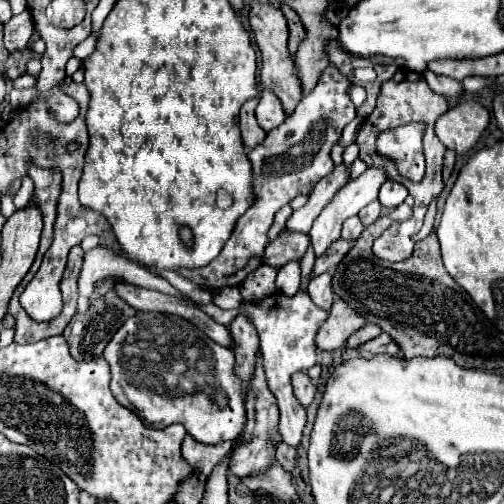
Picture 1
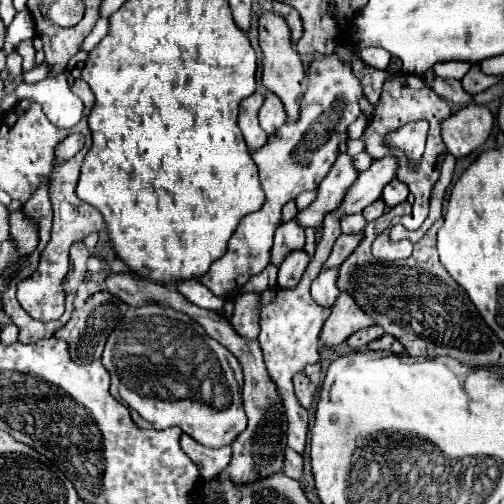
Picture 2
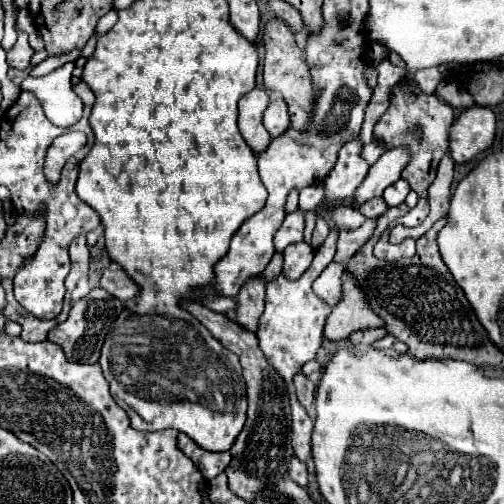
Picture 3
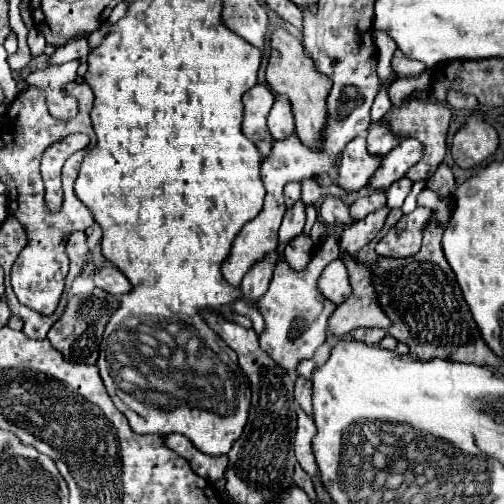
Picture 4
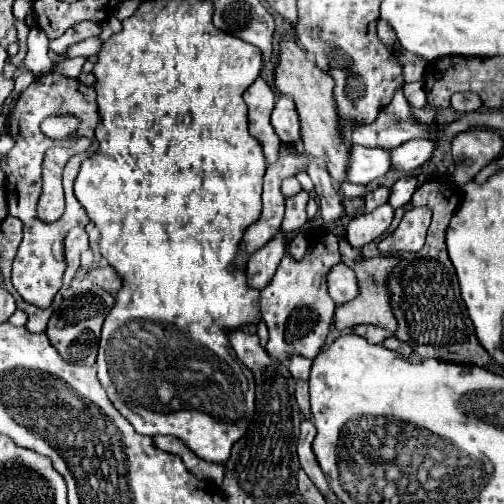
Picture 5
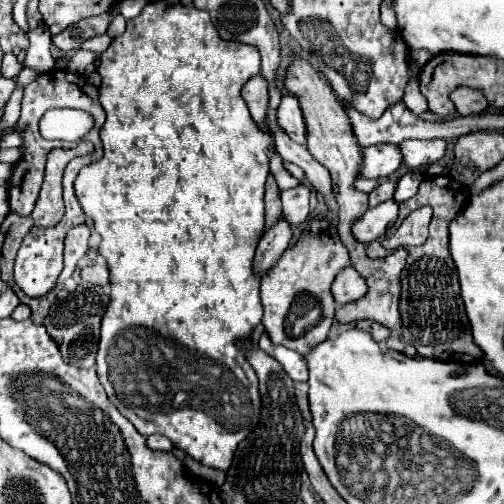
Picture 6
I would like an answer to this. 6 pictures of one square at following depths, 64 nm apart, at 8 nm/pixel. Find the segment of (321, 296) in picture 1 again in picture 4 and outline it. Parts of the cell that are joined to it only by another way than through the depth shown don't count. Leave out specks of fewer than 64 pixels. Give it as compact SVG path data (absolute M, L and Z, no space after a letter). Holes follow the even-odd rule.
M334 260L332 264L328 264L318 280L318 288L322 292L324 298L332 300L334 304L342 304L348 294L352 292L350 290L350 284L348 284L348 272L346 272L346 266L342 260Z

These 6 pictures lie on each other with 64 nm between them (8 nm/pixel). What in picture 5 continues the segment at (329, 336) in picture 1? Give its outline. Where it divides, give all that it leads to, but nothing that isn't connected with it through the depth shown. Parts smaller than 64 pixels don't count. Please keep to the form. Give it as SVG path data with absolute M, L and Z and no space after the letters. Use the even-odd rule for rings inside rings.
M340 240L340 254L342 254L342 262L352 268L356 272L356 278L358 278L358 296L342 306L336 308L334 312L334 328L336 330L350 330L358 324L372 324L372 326L380 326L380 328L386 328L390 332L396 330L396 320L392 316L392 310L388 306L388 292L386 292L386 276L390 272L390 268L398 262L396 258L390 258L390 256L382 256L382 258L362 258L360 250L354 250L346 240Z

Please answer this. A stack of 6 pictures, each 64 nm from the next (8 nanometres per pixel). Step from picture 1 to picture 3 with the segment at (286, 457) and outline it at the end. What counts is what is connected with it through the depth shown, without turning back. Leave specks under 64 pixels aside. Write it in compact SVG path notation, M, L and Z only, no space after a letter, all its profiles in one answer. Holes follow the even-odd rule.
M292 456L290 460L290 466L288 466L288 476L298 482L302 488L306 488L308 484L308 474L306 474L306 464L302 460L298 460L296 456Z

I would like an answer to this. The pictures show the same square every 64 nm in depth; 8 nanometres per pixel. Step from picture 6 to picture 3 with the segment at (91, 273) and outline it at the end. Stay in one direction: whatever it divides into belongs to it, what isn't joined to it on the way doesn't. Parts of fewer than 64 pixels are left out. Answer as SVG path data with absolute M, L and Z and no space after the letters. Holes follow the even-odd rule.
M106 268L102 278L100 278L100 286L106 292L112 292L112 296L116 296L118 300L134 300L140 294L140 286L124 272L124 270L110 270Z

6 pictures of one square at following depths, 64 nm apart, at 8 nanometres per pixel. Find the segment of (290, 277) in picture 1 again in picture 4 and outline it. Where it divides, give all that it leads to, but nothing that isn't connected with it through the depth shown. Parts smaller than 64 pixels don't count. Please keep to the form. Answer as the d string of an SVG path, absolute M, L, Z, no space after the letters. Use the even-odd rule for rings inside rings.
M298 236L294 238L292 242L288 242L284 248L282 248L282 256L284 256L284 262L294 270L294 272L300 272L308 266L308 260L312 260L312 250L314 250L314 244L310 240L310 236Z

